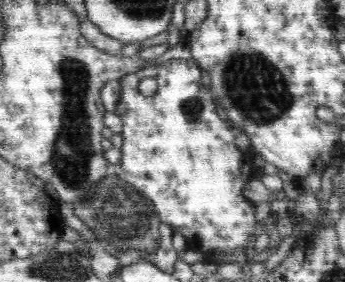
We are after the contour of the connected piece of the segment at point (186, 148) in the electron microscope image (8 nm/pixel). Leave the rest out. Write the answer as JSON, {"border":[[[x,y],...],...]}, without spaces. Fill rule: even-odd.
{"border":[[[152,61],[150,65],[140,68],[137,72],[125,75],[119,80],[121,84],[121,96],[118,106],[116,106],[115,114],[122,120],[123,130],[121,135],[124,143],[121,148],[122,158],[120,158],[120,162],[115,166],[118,177],[122,177],[126,182],[132,184],[138,192],[144,194],[144,196],[148,197],[148,199],[154,203],[154,208],[158,211],[161,222],[172,225],[175,232],[180,232],[182,236],[185,236],[187,239],[187,249],[200,251],[205,260],[217,262],[218,257],[222,252],[232,252],[235,254],[236,248],[244,248],[244,250],[247,251],[248,240],[252,238],[252,233],[255,229],[254,225],[256,224],[256,221],[254,218],[254,209],[256,206],[254,203],[249,202],[244,198],[242,190],[244,190],[246,183],[254,177],[255,168],[250,166],[250,164],[252,164],[251,160],[250,162],[244,160],[244,154],[242,154],[242,151],[238,150],[235,145],[235,140],[239,134],[237,128],[234,127],[232,122],[224,122],[224,120],[218,116],[216,106],[214,106],[214,100],[216,99],[214,98],[214,94],[202,85],[201,71],[200,66],[195,61],[166,61],[160,62],[160,64]],[[146,78],[156,79],[159,83],[159,87],[153,96],[144,96],[138,89],[138,83]]]}

